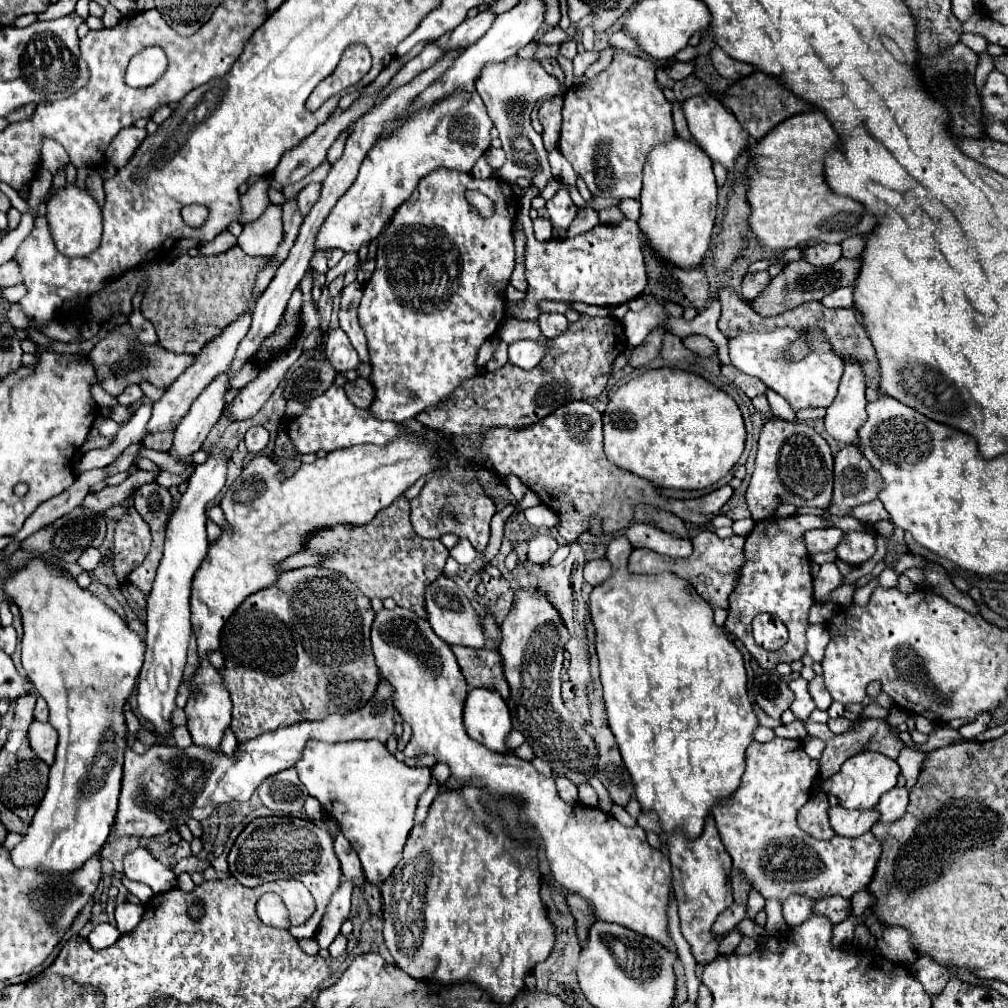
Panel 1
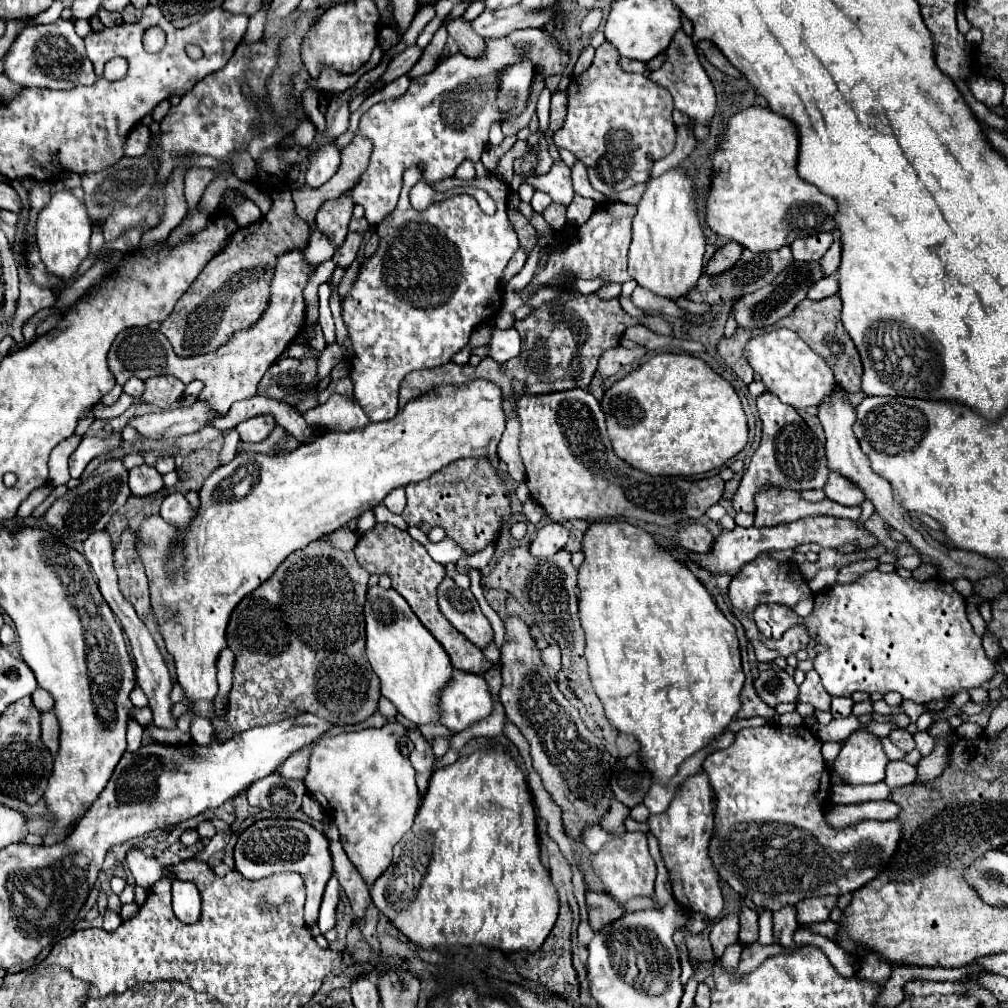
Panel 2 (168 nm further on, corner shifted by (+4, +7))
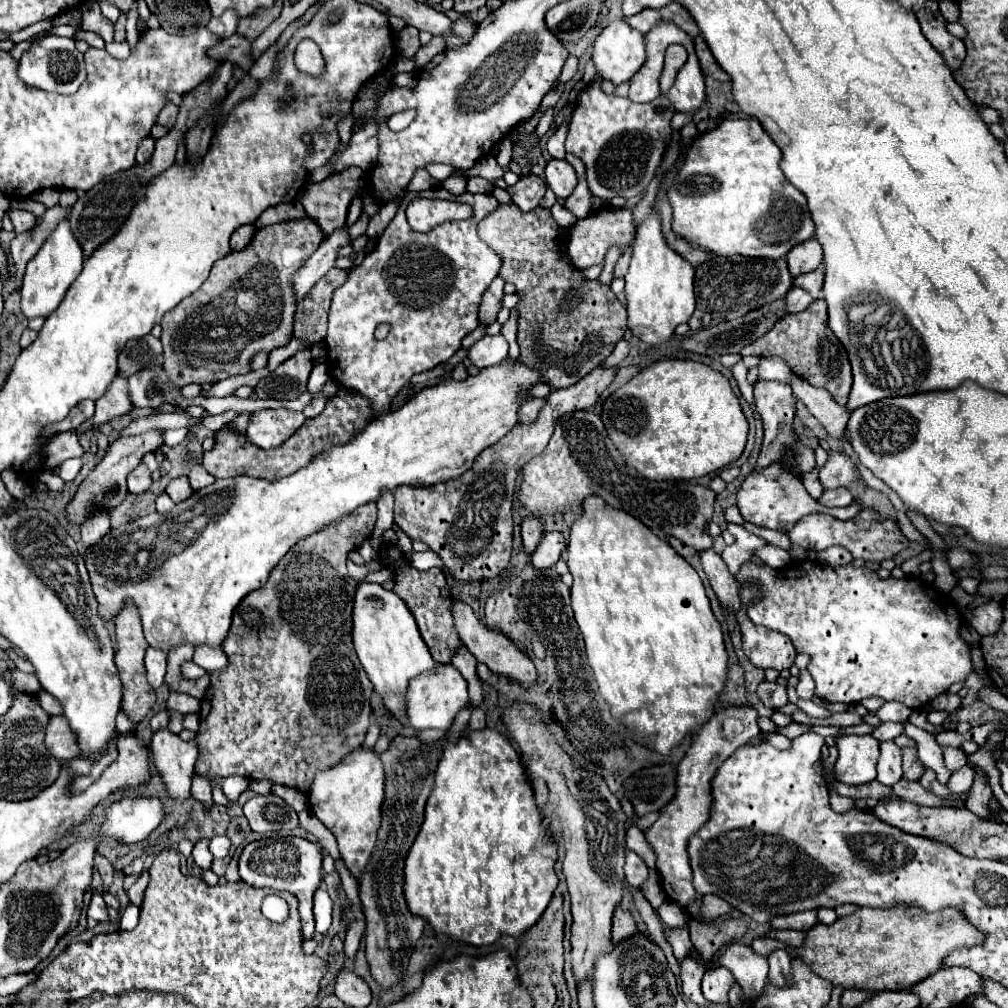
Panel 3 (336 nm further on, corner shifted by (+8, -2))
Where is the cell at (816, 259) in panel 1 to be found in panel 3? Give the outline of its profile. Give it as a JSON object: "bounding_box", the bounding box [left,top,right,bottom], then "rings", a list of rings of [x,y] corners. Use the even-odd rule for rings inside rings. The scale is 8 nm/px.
{"bounding_box":[787,239,823,277],"rings":[[[807,239],[799,245],[795,245],[787,253],[787,263],[789,263],[789,271],[793,277],[815,271],[823,263],[823,249],[819,247],[819,241]]]}

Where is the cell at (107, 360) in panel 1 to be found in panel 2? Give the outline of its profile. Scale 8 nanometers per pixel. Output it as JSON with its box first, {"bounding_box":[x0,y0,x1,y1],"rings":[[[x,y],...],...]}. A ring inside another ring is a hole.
{"bounding_box":[109,250,315,414],"rings":[[[293,250],[279,258],[273,282],[271,282],[271,302],[261,320],[237,334],[221,346],[217,352],[205,354],[205,356],[191,356],[191,358],[179,358],[167,338],[159,330],[149,328],[127,328],[123,330],[111,350],[109,350],[109,368],[117,378],[117,384],[125,384],[129,378],[141,378],[147,380],[151,376],[171,374],[183,382],[201,380],[207,390],[201,390],[197,400],[207,402],[215,414],[227,414],[229,406],[237,400],[245,400],[255,396],[257,384],[267,372],[267,368],[283,354],[283,350],[297,338],[297,334],[305,328],[305,296],[303,290],[309,282],[309,278],[315,272],[315,264],[309,264],[305,260],[305,254],[301,250]]]}

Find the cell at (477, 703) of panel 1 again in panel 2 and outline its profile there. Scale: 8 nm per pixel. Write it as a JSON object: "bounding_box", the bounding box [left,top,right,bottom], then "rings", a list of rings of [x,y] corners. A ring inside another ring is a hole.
{"bounding_box":[439,670,493,732],"rings":[[[453,670],[451,682],[439,696],[441,724],[453,732],[461,732],[473,722],[489,716],[491,710],[493,698],[485,680],[475,674],[463,674],[463,670]]]}

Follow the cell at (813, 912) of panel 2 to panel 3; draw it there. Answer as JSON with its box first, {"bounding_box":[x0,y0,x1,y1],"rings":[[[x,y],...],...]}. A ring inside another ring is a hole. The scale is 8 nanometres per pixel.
{"bounding_box":[771,911,817,931],"rings":[[[801,911],[795,915],[783,915],[779,919],[773,919],[771,925],[777,929],[795,929],[795,931],[809,931],[811,927],[815,927],[817,921],[817,911]]]}

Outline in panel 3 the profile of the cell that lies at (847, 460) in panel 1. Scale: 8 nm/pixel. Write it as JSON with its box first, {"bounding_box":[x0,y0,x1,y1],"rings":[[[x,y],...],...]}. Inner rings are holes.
{"bounding_box":[819,489,853,507],"rings":[[[825,489],[823,495],[819,497],[819,503],[823,503],[825,507],[847,507],[853,503],[853,495],[849,493],[849,489]]]}

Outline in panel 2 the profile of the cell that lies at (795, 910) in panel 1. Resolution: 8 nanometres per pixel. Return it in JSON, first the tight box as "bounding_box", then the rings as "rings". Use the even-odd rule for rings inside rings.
{"bounding_box":[773,906,799,948],"rings":[[[785,906],[783,910],[777,910],[773,914],[773,938],[775,944],[781,944],[783,948],[795,948],[797,944],[793,942],[793,932],[799,928],[797,918],[795,918],[795,908]]]}

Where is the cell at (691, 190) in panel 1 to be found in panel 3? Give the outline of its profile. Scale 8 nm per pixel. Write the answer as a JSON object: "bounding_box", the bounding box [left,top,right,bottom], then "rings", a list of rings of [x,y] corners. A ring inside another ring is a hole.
{"bounding_box":[625,211,695,345],"rings":[[[653,211],[637,227],[637,235],[631,247],[631,263],[625,275],[625,295],[627,295],[627,335],[635,335],[649,345],[667,341],[679,323],[687,323],[695,311],[693,293],[695,269],[687,259],[675,253],[661,231],[659,213]]]}

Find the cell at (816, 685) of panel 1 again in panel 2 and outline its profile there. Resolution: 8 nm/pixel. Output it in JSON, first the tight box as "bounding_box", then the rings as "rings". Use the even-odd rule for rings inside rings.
{"bounding_box":[799,670,831,712],"rings":[[[815,670],[807,672],[805,682],[799,686],[799,702],[807,702],[815,710],[823,710],[823,712],[831,710],[831,696],[823,690],[821,678]]]}

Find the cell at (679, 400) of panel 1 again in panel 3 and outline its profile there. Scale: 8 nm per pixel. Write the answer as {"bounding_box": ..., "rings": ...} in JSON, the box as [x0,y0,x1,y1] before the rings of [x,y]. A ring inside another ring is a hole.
{"bounding_box":[601,359,749,481],"rings":[[[665,359],[637,373],[605,399],[601,419],[627,465],[651,481],[689,481],[727,467],[741,457],[749,431],[729,381],[689,359]]]}

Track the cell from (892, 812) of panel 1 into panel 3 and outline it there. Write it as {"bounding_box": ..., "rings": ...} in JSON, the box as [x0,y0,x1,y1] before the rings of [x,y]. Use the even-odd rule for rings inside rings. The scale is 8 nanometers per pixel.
{"bounding_box":[877,741,903,785],"rings":[[[893,741],[881,743],[881,757],[877,765],[877,781],[883,785],[895,785],[903,777],[899,747]]]}

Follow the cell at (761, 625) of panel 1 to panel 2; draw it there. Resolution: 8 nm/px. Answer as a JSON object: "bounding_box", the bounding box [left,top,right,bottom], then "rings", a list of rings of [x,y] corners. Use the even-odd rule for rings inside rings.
{"bounding_box":[755,570,995,704],"rings":[[[869,570],[851,584],[835,584],[827,592],[815,594],[815,608],[811,616],[801,618],[789,606],[783,604],[759,604],[755,608],[755,622],[759,630],[777,640],[781,632],[793,626],[807,628],[809,636],[819,644],[827,644],[827,652],[817,654],[813,668],[819,672],[825,690],[831,696],[851,696],[853,692],[899,692],[903,698],[917,704],[929,704],[943,696],[955,696],[961,688],[971,690],[985,686],[995,674],[995,662],[985,656],[981,638],[973,634],[973,628],[965,614],[965,598],[939,578],[917,582],[915,578],[899,578],[897,572]]]}

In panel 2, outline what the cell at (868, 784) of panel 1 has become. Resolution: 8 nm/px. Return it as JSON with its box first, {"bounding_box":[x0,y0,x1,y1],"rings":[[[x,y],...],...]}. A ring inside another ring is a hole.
{"bounding_box":[833,730,889,786],"rings":[[[855,730],[845,740],[833,768],[847,784],[859,786],[881,782],[887,762],[889,758],[881,740],[867,730]]]}

